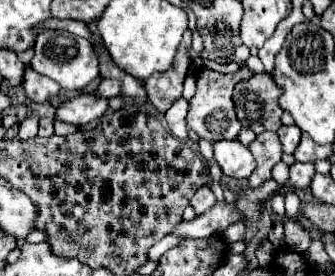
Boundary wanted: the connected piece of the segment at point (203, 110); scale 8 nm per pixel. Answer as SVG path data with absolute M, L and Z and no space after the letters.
M240 67L236 73L218 73L212 69L202 69L196 75L196 95L190 99L190 111L188 111L188 127L202 139L208 139L210 143L220 139L236 139L242 125L236 117L234 103L232 103L232 91L234 85L254 77L254 71L248 67Z

